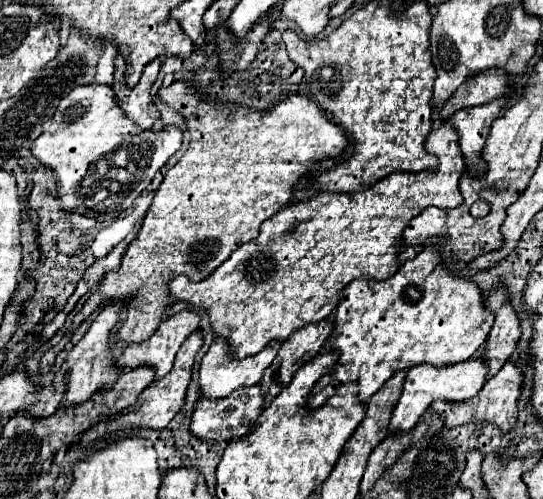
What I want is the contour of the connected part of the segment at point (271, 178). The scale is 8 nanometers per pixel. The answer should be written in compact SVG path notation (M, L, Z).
M176 81L166 89L158 91L158 99L166 103L168 107L176 109L188 125L190 133L190 145L184 153L184 157L168 169L164 175L160 187L154 193L152 205L146 211L146 217L142 219L140 233L136 239L126 247L122 255L122 263L116 271L106 273L106 277L100 281L98 291L94 291L80 313L74 315L72 325L68 327L68 333L62 337L58 345L44 351L40 359L40 375L46 375L56 359L56 355L64 349L64 345L70 341L74 329L88 319L94 311L104 307L104 301L114 299L126 299L126 317L122 321L122 327L114 335L114 341L118 345L132 345L146 341L152 331L158 329L162 321L162 313L170 301L168 295L168 283L178 277L186 275L190 281L202 281L206 275L210 275L216 267L220 267L238 245L252 241L258 237L262 221L270 219L274 213L278 213L280 207L284 207L290 199L292 185L300 179L302 173L306 173L308 165L324 159L324 157L338 157L344 147L348 145L348 139L340 127L330 123L316 103L302 95L290 95L284 97L278 105L274 105L268 111L256 111L242 105L218 105L214 101L206 101L200 97L192 85Z

